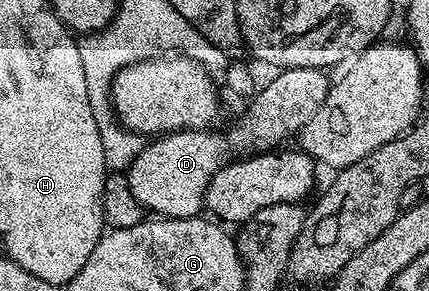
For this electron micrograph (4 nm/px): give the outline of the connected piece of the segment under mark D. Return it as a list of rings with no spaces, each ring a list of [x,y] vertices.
[[[285,69],[274,74],[276,77],[268,83],[267,86],[263,85],[262,88],[256,92],[255,96],[250,98],[247,109],[247,114],[244,115],[240,121],[235,121],[223,134],[215,133],[211,129],[181,129],[177,133],[164,133],[156,136],[154,139],[148,140],[143,146],[143,150],[137,155],[137,159],[133,159],[130,169],[126,170],[127,182],[133,191],[133,199],[137,199],[139,208],[146,211],[151,215],[158,215],[160,218],[164,217],[197,217],[204,212],[204,201],[206,199],[206,188],[209,187],[210,180],[223,165],[227,165],[232,161],[240,158],[246,158],[251,154],[261,154],[268,151],[275,151],[280,148],[284,143],[286,137],[294,138],[299,130],[305,127],[305,123],[309,123],[309,119],[313,119],[313,115],[317,115],[317,111],[321,107],[321,103],[325,103],[327,92],[331,90],[333,81],[332,78],[327,78],[328,74],[322,69]]]

